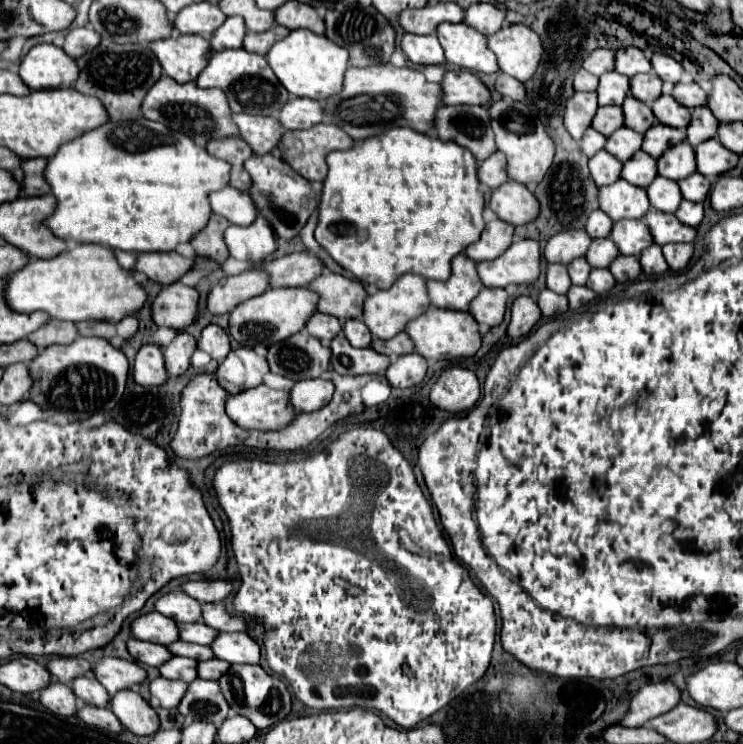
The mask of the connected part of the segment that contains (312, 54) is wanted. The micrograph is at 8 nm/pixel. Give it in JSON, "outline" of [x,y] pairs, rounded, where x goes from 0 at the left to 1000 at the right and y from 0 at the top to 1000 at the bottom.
{"outline":[[[398,39],[380,55],[369,58],[358,79],[377,112],[388,120],[388,125],[425,136],[436,136],[452,128],[460,120],[463,95],[468,93],[468,69],[447,58],[441,50],[425,47],[415,39]]]}

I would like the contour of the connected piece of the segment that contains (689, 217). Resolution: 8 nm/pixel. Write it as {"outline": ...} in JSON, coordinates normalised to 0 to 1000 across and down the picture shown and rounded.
{"outline":[[[918,270],[915,273],[915,281],[910,284],[910,292],[921,300],[921,302],[929,302],[929,305],[939,305],[942,297],[948,294],[948,281],[942,273],[931,273],[931,270]]]}

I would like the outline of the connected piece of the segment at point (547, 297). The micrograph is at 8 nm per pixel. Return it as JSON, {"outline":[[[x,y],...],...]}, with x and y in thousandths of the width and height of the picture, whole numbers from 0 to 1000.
{"outline":[[[732,388],[724,399],[724,413],[729,418],[732,426],[748,426],[751,421],[762,421],[764,418],[764,402],[762,397],[748,397],[746,391]]]}

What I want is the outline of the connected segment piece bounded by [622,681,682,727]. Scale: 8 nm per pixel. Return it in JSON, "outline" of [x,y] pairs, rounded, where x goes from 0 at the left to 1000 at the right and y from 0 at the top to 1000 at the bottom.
{"outline":[[[904,915],[864,923],[851,937],[851,953],[837,966],[837,974],[840,977],[869,974],[875,966],[907,953],[915,945],[915,934],[918,934],[918,929]]]}

